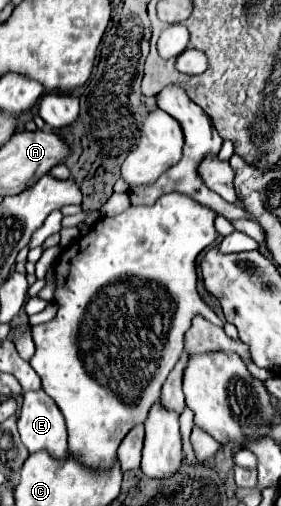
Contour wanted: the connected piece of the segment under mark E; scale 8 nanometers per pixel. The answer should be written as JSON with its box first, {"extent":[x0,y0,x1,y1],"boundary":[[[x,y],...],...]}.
{"extent":[17,389,67,459],"boundary":[[[41,389],[41,391],[27,391],[23,395],[23,405],[21,405],[21,417],[17,421],[21,441],[29,449],[29,453],[35,451],[47,451],[53,459],[65,459],[67,457],[67,429],[65,429],[65,419],[55,401]]]}

